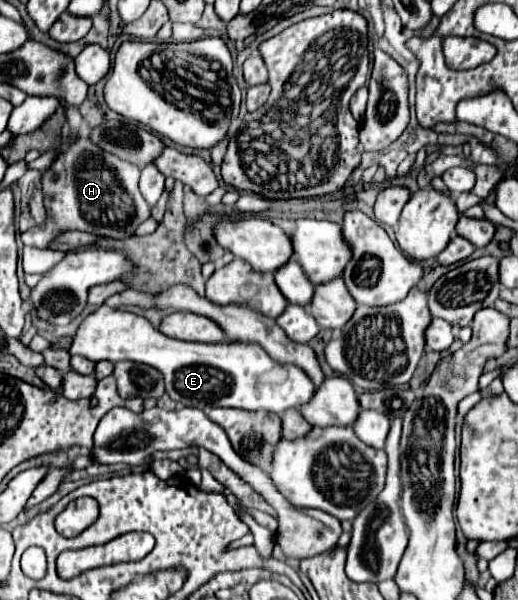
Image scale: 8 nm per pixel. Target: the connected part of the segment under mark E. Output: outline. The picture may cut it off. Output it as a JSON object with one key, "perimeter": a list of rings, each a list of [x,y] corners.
{"perimeter":[[[102,304],[90,314],[78,328],[72,346],[71,356],[82,355],[94,362],[130,360],[148,364],[162,372],[166,394],[184,406],[200,408],[210,412],[214,406],[240,408],[240,410],[266,410],[282,414],[288,408],[300,408],[314,394],[314,382],[294,364],[278,364],[266,356],[258,344],[242,342],[184,342],[164,336],[144,316],[120,312]]]}

